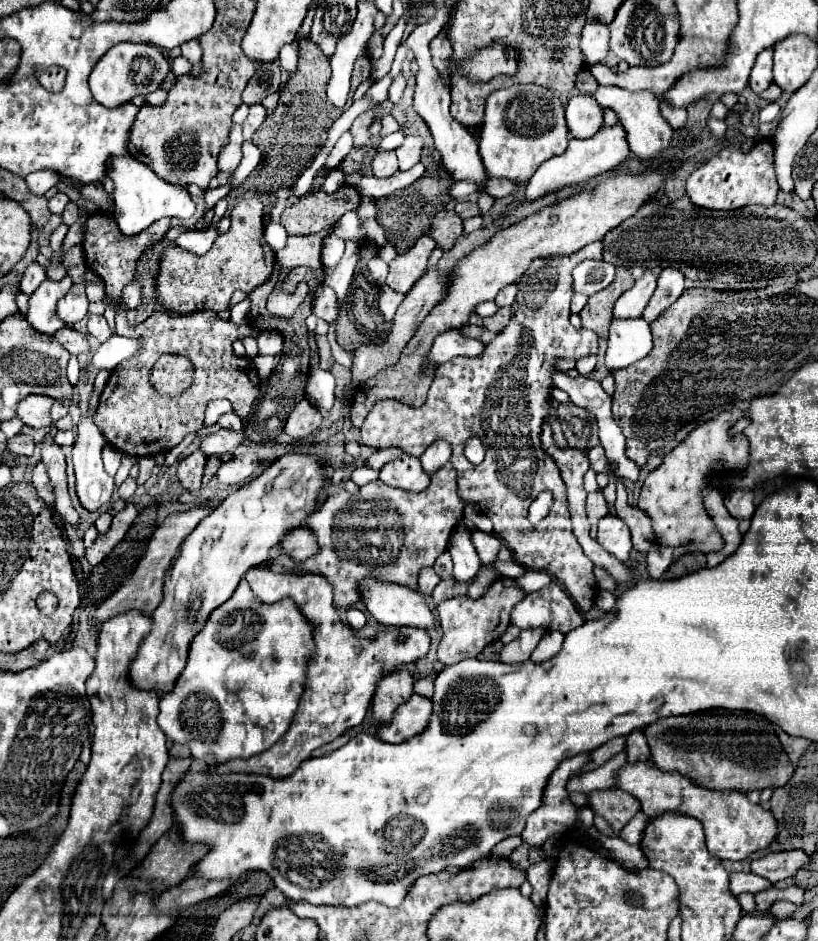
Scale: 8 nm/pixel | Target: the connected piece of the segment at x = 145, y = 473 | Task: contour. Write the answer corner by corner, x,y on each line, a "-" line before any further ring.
143,455
143,457
137,457
137,465
139,465
139,477
137,477
137,483
139,485
145,485
145,481
151,477
153,469
155,469
155,455

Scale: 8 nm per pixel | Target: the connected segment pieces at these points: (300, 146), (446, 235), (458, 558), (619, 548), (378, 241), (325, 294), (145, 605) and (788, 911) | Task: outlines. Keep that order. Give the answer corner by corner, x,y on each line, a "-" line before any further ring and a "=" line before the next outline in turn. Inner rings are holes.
309,37
299,39
299,67
281,89
279,105
275,107
275,111
267,115
263,127
259,127
259,131
253,135
253,143
263,153
261,161
243,185
231,189
233,195
243,195
245,191
269,193
283,187
291,187
301,175
301,171
311,165
317,147
325,141
327,123
333,123
345,111
345,108
333,107
327,101
325,85
329,81
329,71
329,57
323,55
321,47
=
441,211
433,217
429,233
437,241
437,245
447,251
453,247
455,239
463,233
463,221
453,211
=
459,525
453,531
447,551
453,557
453,577
455,577
455,581
471,581
477,575
481,561
479,561
475,547
473,547
471,531
465,525
=
605,515
603,519
599,519
597,541
605,551
609,551
619,561
629,561
629,553
633,549
631,533
621,517
=
369,219
365,223
365,227
367,227
367,237
369,237
371,243
374,243
377,247
381,247
386,243
385,231
375,219
=
319,285
317,287
317,293
315,293
315,301
313,301
313,313
319,319
331,323
333,319
337,319
335,301
337,301
335,291
331,287
327,287
327,285
=
199,505
199,507
193,507
185,513
171,513
169,517
165,517
165,521
155,529
151,541
149,541
149,547
147,547
147,555
139,561
137,569
133,571
131,579
127,579
109,599
105,599
99,609
93,613
93,621
95,621
95,631
99,629
99,625
109,619
111,615
115,613
121,613
121,611
127,611
127,609
139,609
147,615
151,615
151,611
157,609
157,605
161,603
163,599
163,577
167,573
167,569
171,567
171,561
175,559
175,553
179,549
179,545
185,541
185,537
199,525
199,521
203,517
207,517
209,513
213,511
211,505
=
782,900
774,903
769,911
778,919
786,919
791,917
796,909
792,909
792,902

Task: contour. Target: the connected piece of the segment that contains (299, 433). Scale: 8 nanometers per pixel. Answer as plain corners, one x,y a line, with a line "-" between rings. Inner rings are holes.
301,399
285,423
285,433
299,441
299,439
309,437
319,427
321,427
319,409
315,405
311,405
307,399

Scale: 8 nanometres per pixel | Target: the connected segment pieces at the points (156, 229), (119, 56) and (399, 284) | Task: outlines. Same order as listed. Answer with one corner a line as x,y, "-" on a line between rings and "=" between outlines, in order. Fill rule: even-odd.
95,213
87,219
87,229
85,229
85,239
83,239
83,249
85,249
85,265
89,271
101,275
101,279
105,281
105,293
107,297
111,297
113,301
121,301
121,291
127,283
133,281
135,275
135,261
141,255
141,251
155,243
161,241
161,237
169,231
171,227
171,219
159,219
153,225
149,225
145,231
137,233
137,235
123,235
121,229
117,227
115,219
107,213
=
117,43
111,47
93,67
89,77
89,89
93,93
93,99
103,103
105,107
119,107
127,101
131,101
135,95
147,95
155,91
161,81
165,79
169,71
167,57
151,45
143,43
=
421,235
413,247
409,247
405,253
397,255
389,263
387,285
399,293
407,293
415,285
415,281
425,273
427,259
435,247
437,245
429,235

